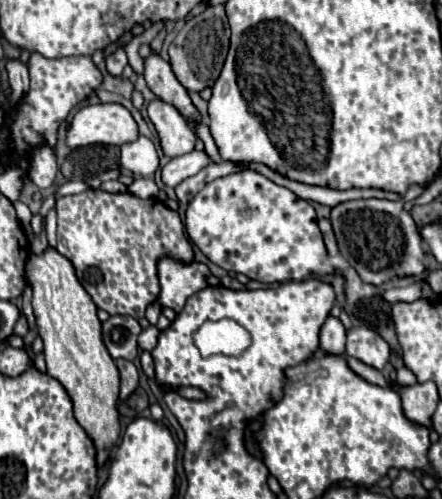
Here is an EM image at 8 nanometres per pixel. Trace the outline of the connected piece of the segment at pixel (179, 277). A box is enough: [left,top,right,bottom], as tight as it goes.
[157,258,209,312]

